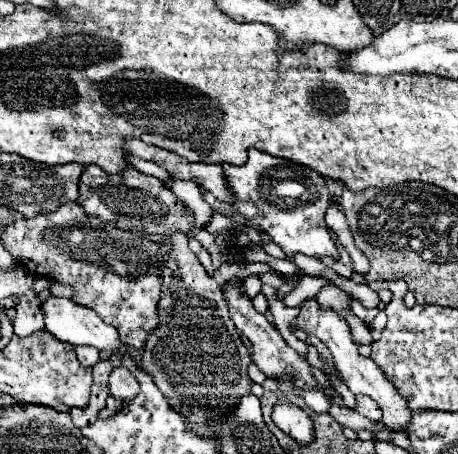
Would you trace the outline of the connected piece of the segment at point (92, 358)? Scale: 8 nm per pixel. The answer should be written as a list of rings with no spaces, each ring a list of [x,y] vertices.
[[[86,345],[76,347],[76,357],[84,367],[92,367],[92,365],[96,365],[100,361],[100,353],[96,349],[92,349],[92,347],[86,347]]]

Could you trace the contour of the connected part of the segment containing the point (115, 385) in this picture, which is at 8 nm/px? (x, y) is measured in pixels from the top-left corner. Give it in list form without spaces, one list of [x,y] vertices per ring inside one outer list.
[[[116,367],[110,373],[110,395],[118,397],[122,401],[128,401],[128,399],[136,397],[136,391],[140,391],[138,381],[134,379],[134,375],[128,369]]]

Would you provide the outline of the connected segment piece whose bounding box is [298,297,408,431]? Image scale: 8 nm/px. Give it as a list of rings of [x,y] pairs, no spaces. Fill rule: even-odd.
[[[314,297],[306,299],[300,307],[300,313],[298,315],[298,325],[300,329],[304,329],[306,333],[310,335],[316,335],[332,353],[334,357],[334,365],[338,367],[338,371],[344,375],[344,381],[348,385],[348,389],[358,395],[368,395],[372,397],[380,409],[382,409],[382,421],[388,429],[396,431],[396,427],[404,427],[404,423],[408,423],[408,405],[404,401],[404,397],[386,381],[382,369],[374,363],[374,359],[370,357],[364,357],[358,353],[358,343],[352,339],[352,333],[350,333],[350,327],[346,323],[346,319],[336,311],[336,309],[322,309],[318,305],[318,301]]]

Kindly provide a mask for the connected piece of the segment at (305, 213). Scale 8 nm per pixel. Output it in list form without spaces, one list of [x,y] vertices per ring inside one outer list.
[[[250,149],[250,157],[244,165],[222,165],[222,169],[226,175],[226,185],[234,195],[232,205],[236,211],[258,225],[260,231],[268,233],[286,255],[304,253],[312,257],[338,257],[338,249],[334,247],[324,221],[330,195],[322,175],[306,165],[272,157],[258,149]]]

